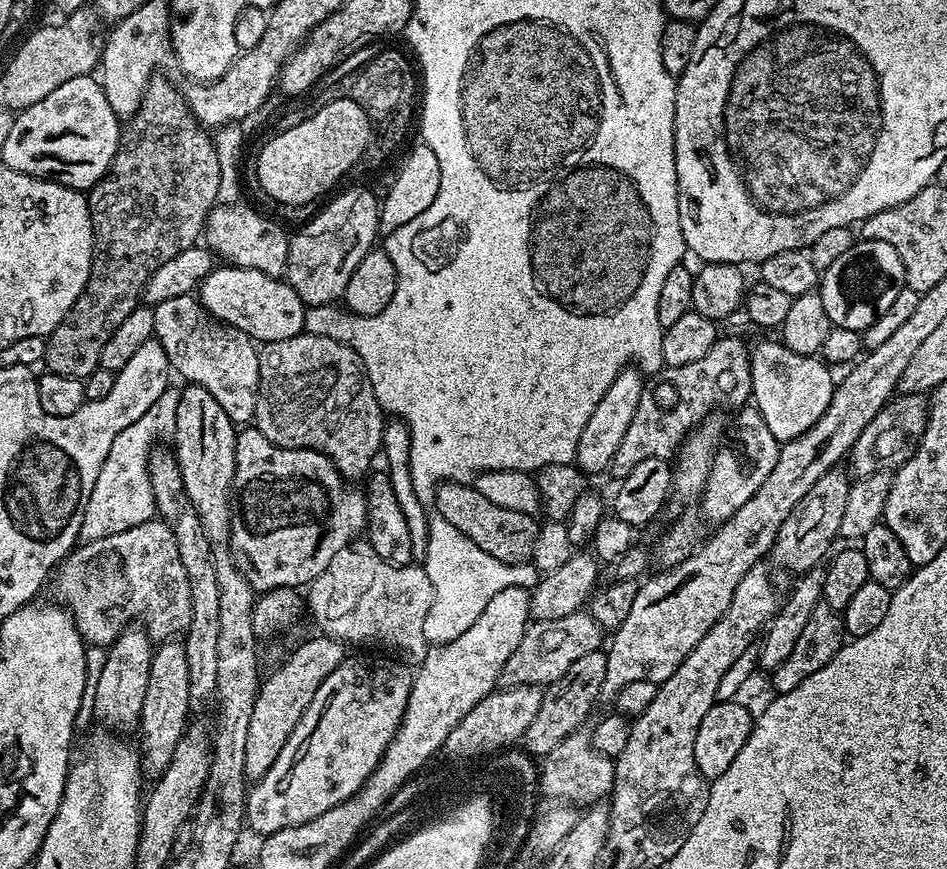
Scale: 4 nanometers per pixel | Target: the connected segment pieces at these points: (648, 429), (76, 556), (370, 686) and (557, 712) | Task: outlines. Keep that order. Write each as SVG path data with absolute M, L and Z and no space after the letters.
M721 335L703 358L697 358L687 366L661 368L651 378L645 379L642 398L638 398L638 410L634 412L622 444L613 456L611 474L623 478L646 458L671 461L684 439L702 421L709 419L715 408L739 410L749 403L751 394L750 348L736 336Z
M153 518L142 522L138 526L134 526L130 530L122 530L118 534L110 534L106 538L98 538L89 544L81 543L79 547L68 553L63 560L60 561L54 572L54 581L56 580L56 592L59 603L66 606L68 613L72 615L72 621L76 624L76 629L80 631L80 639L88 646L111 646L121 632L133 623L135 616L141 616L143 627L146 629L149 638L153 642L168 642L173 639L175 632L179 634L187 633L188 624L192 621L190 610L190 586L186 582L186 570L182 570L182 558L178 558L178 546L174 542L174 534L170 530L170 526L166 526L163 520Z
M349 655L336 667L334 674L327 676L322 682L322 686L318 686L318 694L314 694L310 706L306 706L306 714L302 714L302 718L298 722L298 726L294 726L290 738L286 738L286 746L282 746L282 754L278 754L274 766L270 766L270 770L266 770L263 778L255 781L249 787L246 797L246 824L249 829L253 828L254 831L260 832L261 837L266 837L278 830L286 830L290 826L305 824L322 814L326 814L326 810L338 806L344 800L349 800L355 792L360 791L361 786L367 782L373 770L380 765L380 760L384 757L384 751L388 749L389 742L394 738L397 730L400 729L400 723L404 717L404 711L408 705L410 690L412 689L413 673L410 671L409 665L396 658L388 659L392 660L367 660L364 656Z
M603 651L582 654L562 678L558 678L553 684L543 689L542 707L539 708L534 722L530 722L530 730L526 730L522 747L533 758L542 758L562 742L570 734L581 731L585 727L584 719L592 712L600 691L606 688L606 662L607 655Z

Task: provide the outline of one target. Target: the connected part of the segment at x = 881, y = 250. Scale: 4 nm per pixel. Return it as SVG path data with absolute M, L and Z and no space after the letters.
M857 239L833 264L823 269L818 280L818 291L822 306L826 306L826 318L830 318L833 328L854 330L864 333L883 312L894 303L900 291L905 288L904 267L898 250L890 242Z

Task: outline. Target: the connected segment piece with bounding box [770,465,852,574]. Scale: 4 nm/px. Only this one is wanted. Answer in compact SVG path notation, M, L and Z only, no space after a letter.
M836 465L828 470L810 488L809 493L799 500L798 505L790 510L789 517L782 522L782 527L778 530L778 538L772 544L771 561L773 559L780 567L790 572L803 574L813 571L818 566L816 564L829 555L828 550L834 538L839 537L846 498L849 497L852 485L850 479L848 480L849 473L842 469L841 465Z

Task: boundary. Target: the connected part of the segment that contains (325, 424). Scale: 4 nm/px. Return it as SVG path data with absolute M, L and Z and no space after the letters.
M301 334L264 344L259 349L257 408L254 427L280 448L309 448L330 457L345 481L369 475L372 459L381 455L386 413L370 386L364 363L348 344L325 336Z

